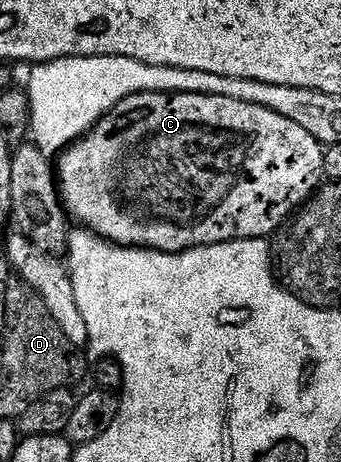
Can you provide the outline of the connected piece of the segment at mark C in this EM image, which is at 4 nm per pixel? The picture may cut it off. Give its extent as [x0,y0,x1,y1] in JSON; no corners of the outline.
[56,91,324,255]

